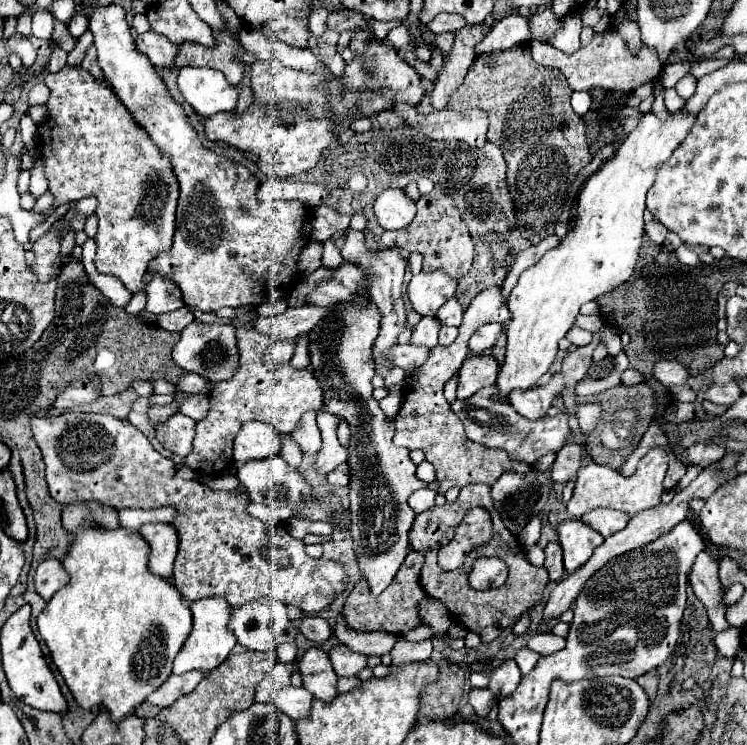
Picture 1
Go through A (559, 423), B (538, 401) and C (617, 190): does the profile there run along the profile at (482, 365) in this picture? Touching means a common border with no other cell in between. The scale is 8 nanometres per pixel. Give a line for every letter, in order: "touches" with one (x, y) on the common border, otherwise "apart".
A: touches (474, 393)
B: apart
C: touches (497, 376)

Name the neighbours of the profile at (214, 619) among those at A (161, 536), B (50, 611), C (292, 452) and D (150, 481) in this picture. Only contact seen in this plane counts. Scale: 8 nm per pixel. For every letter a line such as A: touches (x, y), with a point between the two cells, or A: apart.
A: apart
B: touches (186, 639)
C: apart
D: touches (213, 596)

